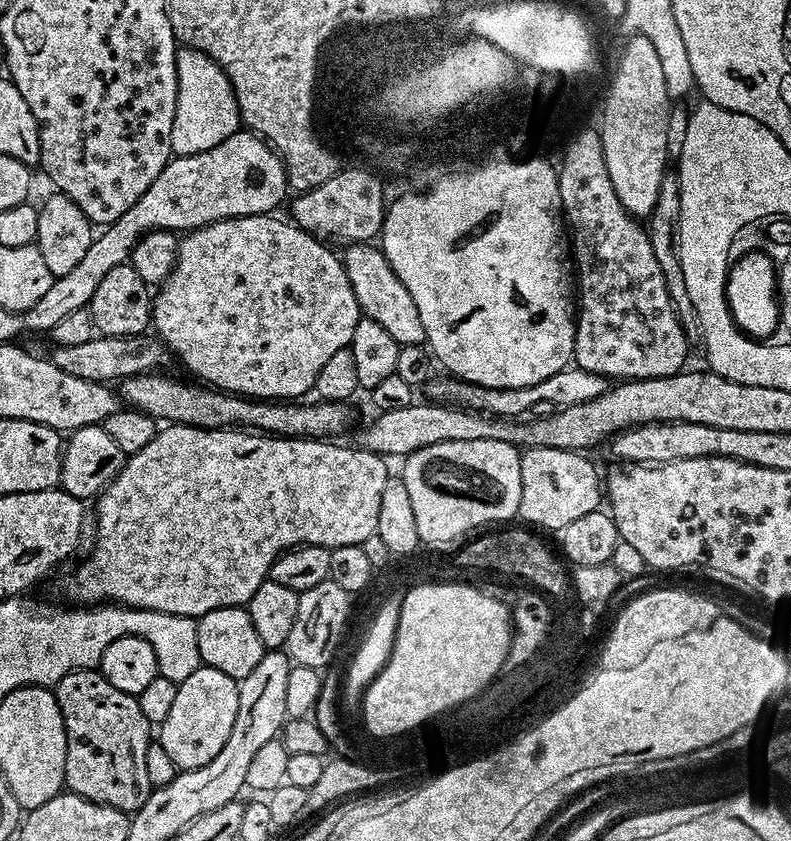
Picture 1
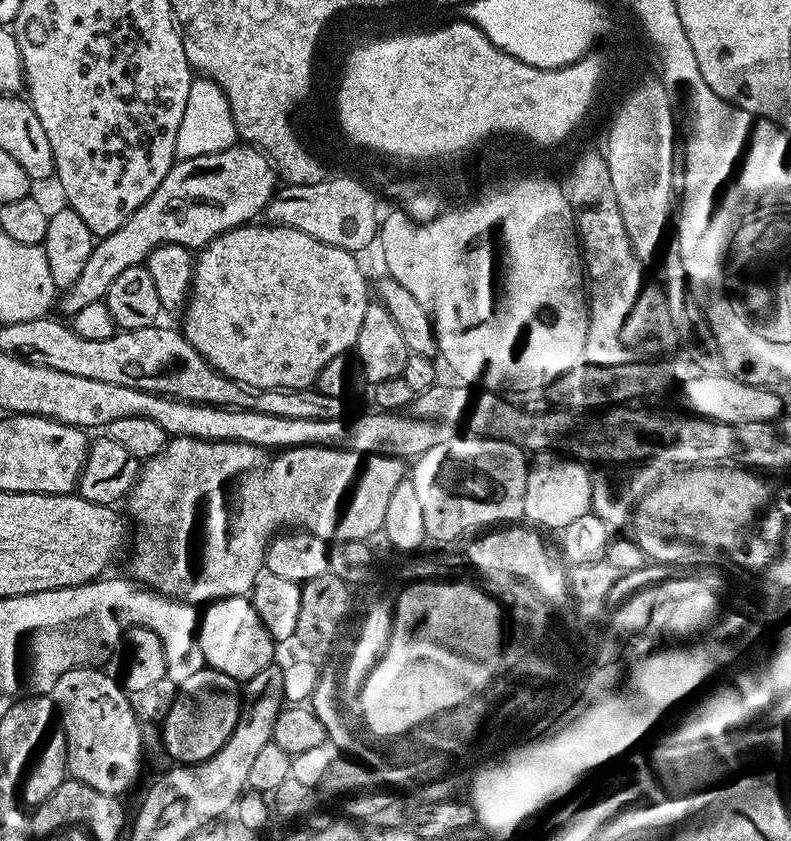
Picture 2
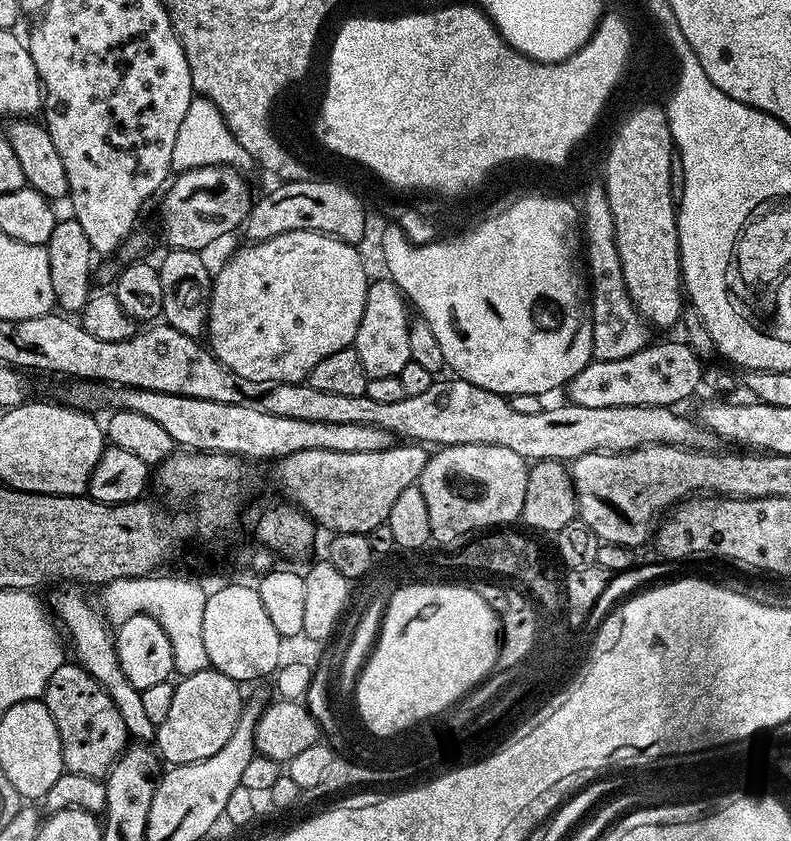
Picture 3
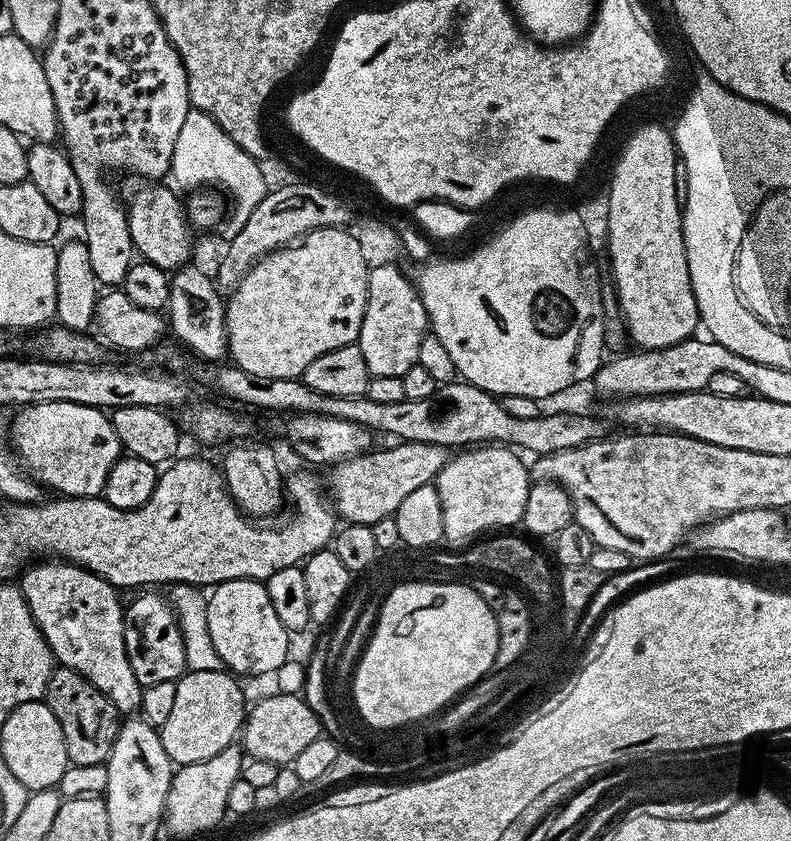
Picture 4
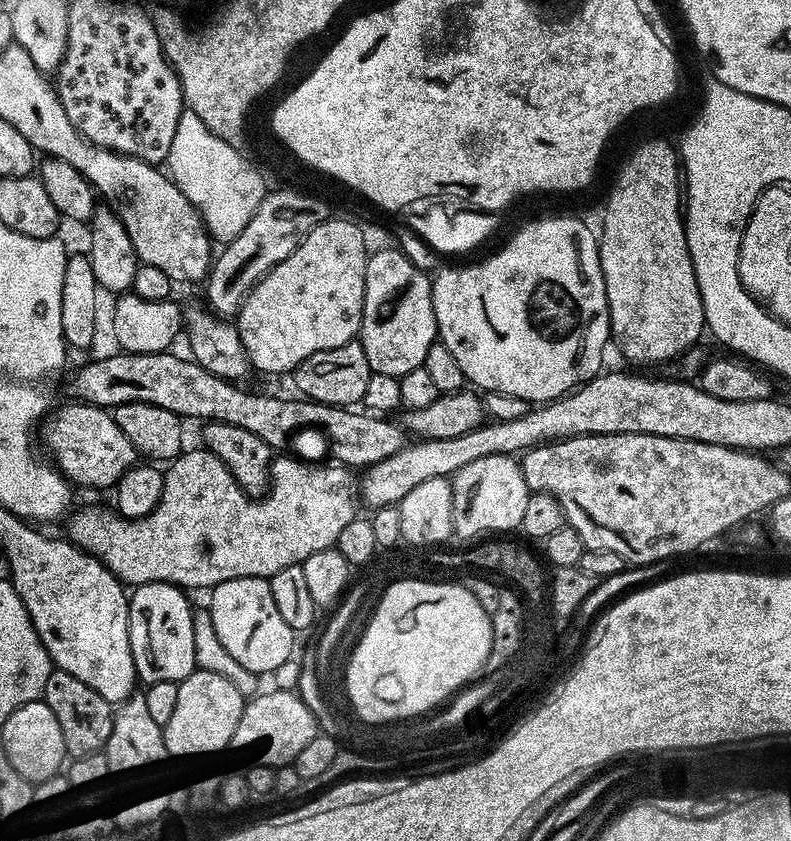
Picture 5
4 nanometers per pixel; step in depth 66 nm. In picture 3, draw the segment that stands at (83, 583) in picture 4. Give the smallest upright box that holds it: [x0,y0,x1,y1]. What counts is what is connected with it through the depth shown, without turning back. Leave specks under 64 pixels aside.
[52,592,158,742]

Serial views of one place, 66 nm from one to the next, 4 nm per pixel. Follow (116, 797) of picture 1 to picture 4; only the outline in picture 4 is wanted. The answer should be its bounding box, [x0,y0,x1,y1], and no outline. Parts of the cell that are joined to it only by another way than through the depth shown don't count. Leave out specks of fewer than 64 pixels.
[44,666,122,765]

